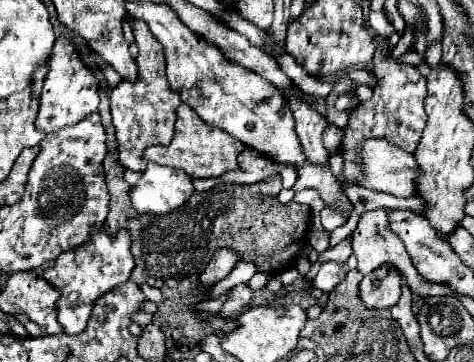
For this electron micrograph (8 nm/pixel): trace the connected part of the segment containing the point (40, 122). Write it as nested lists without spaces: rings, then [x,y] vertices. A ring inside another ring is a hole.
[[[57,39],[51,53],[49,73],[45,77],[41,93],[41,109],[35,125],[45,133],[55,133],[61,127],[79,123],[79,119],[85,119],[85,115],[91,115],[93,111],[97,111],[97,107],[99,107],[99,85],[95,73],[83,65],[75,47],[67,39]]]

